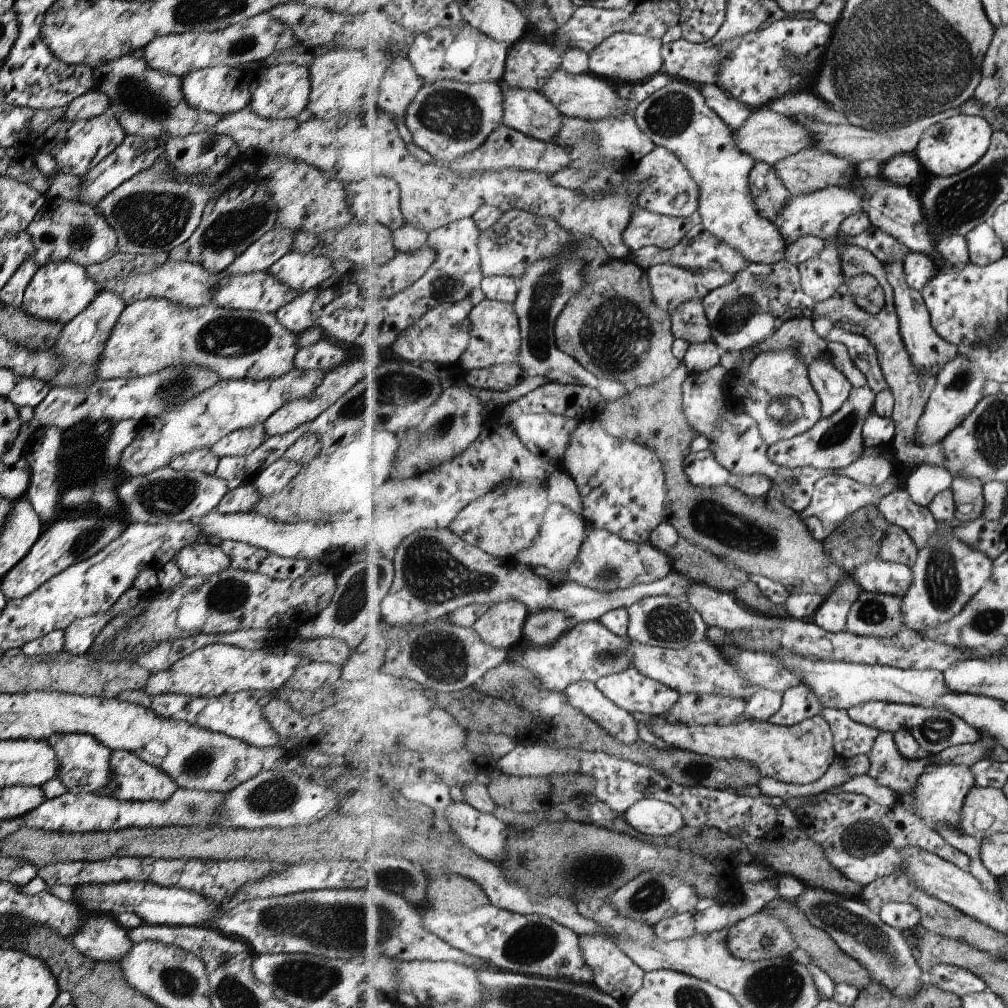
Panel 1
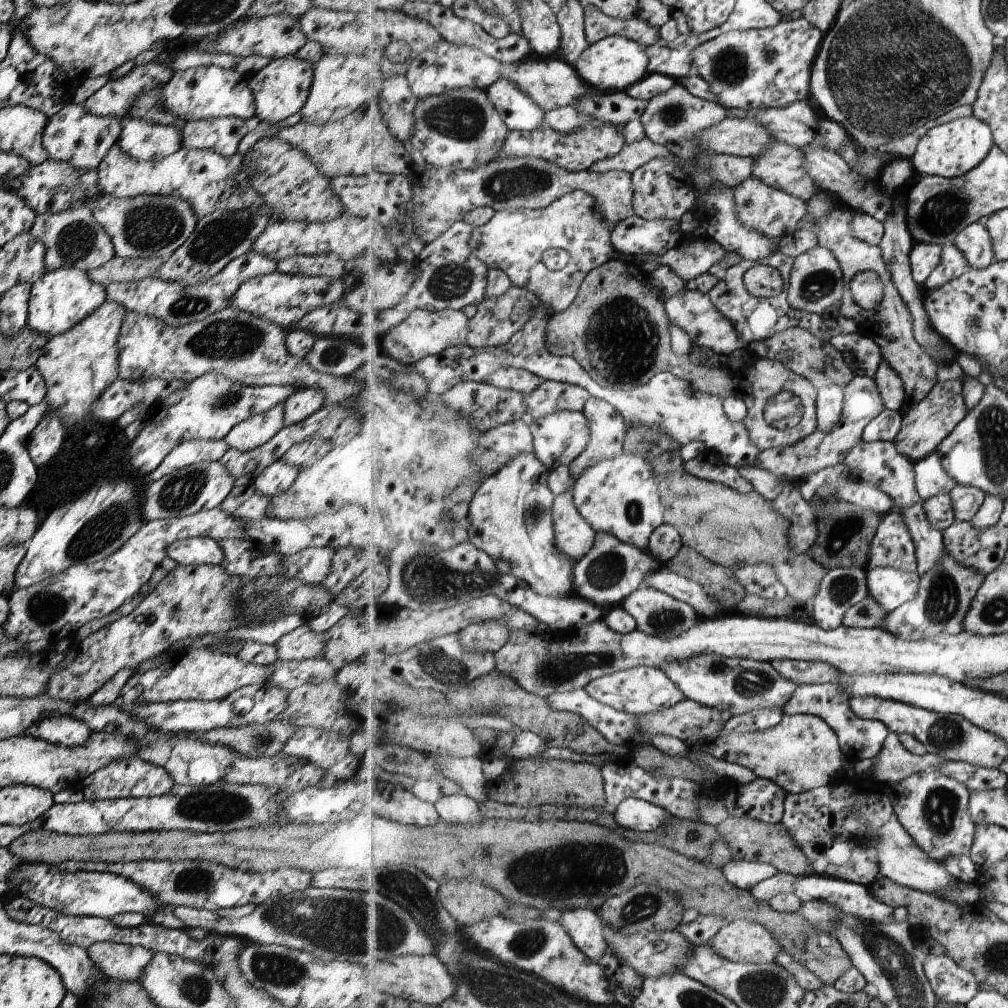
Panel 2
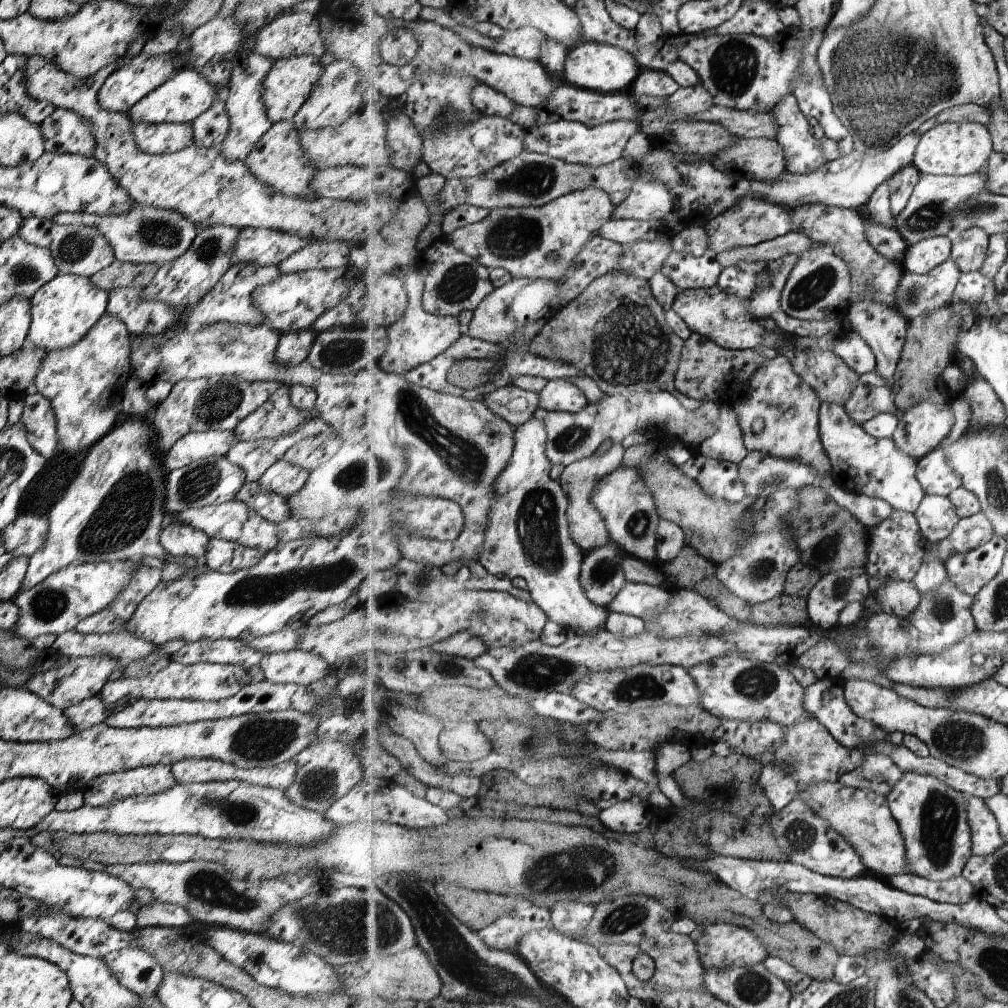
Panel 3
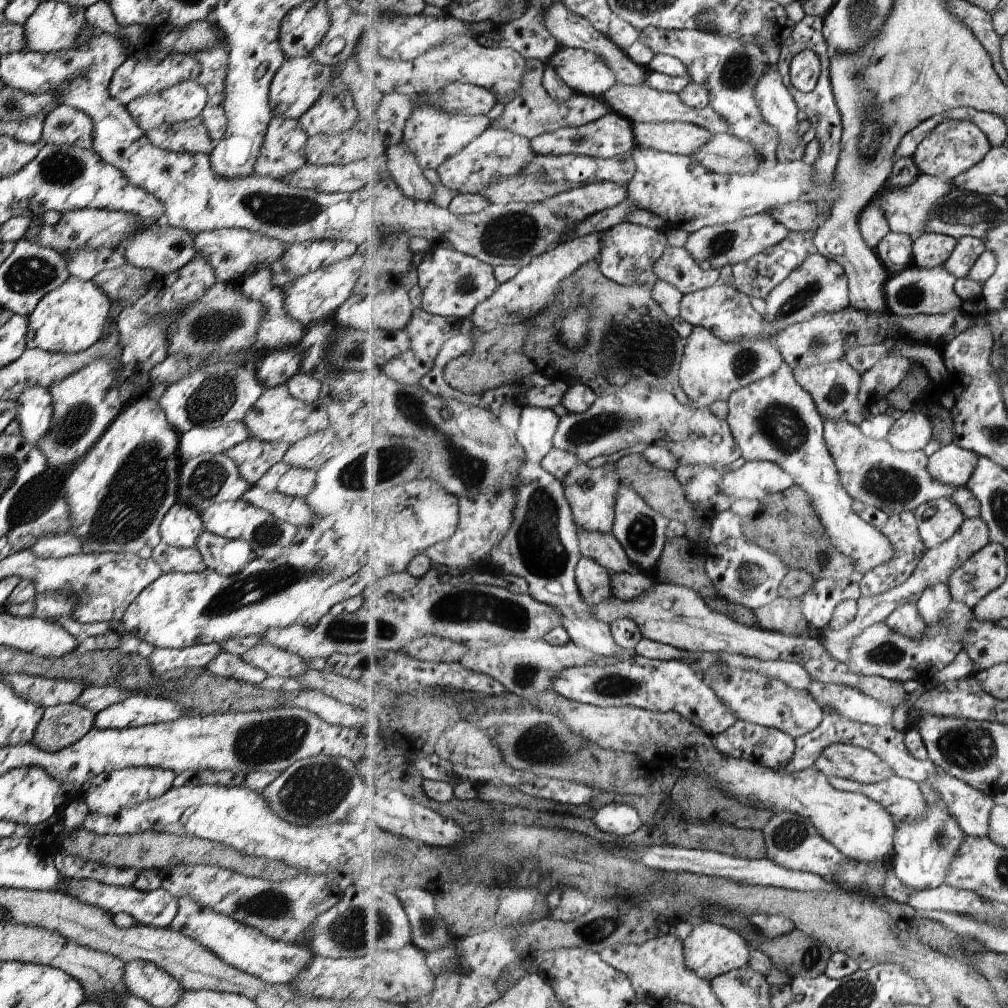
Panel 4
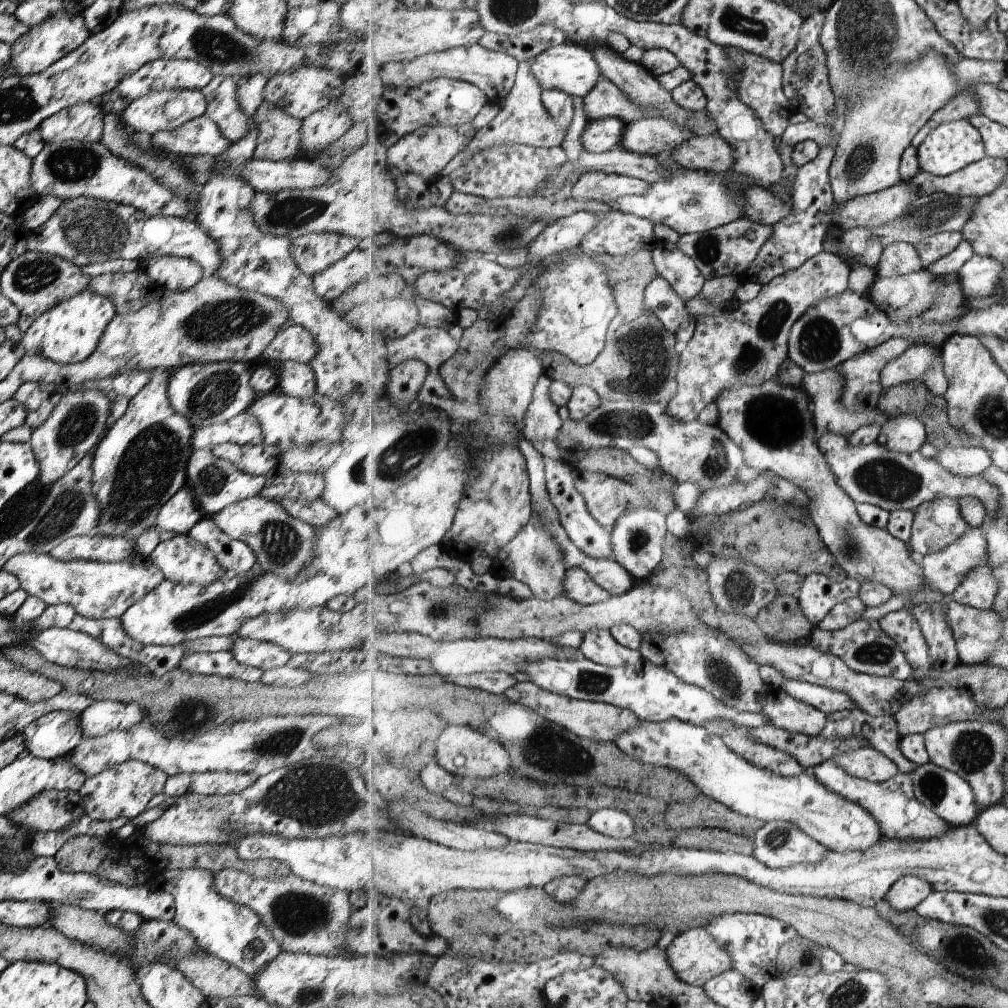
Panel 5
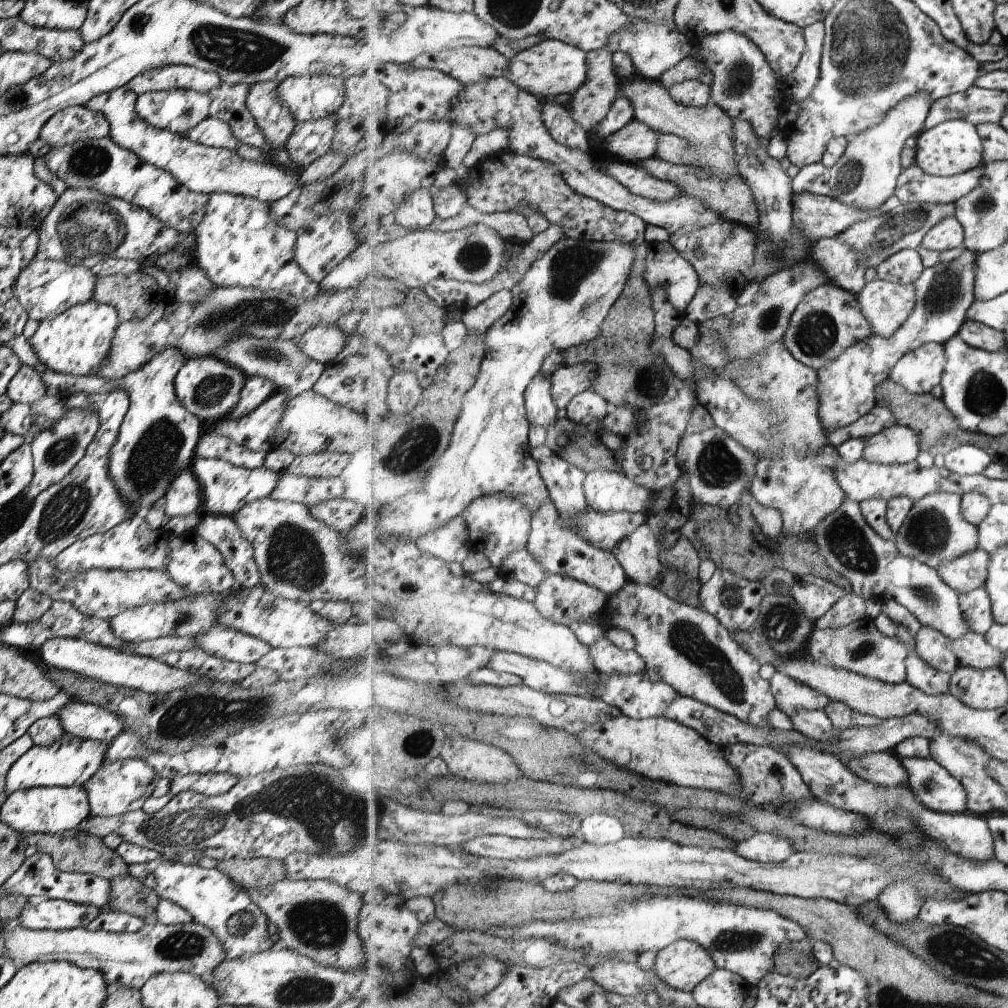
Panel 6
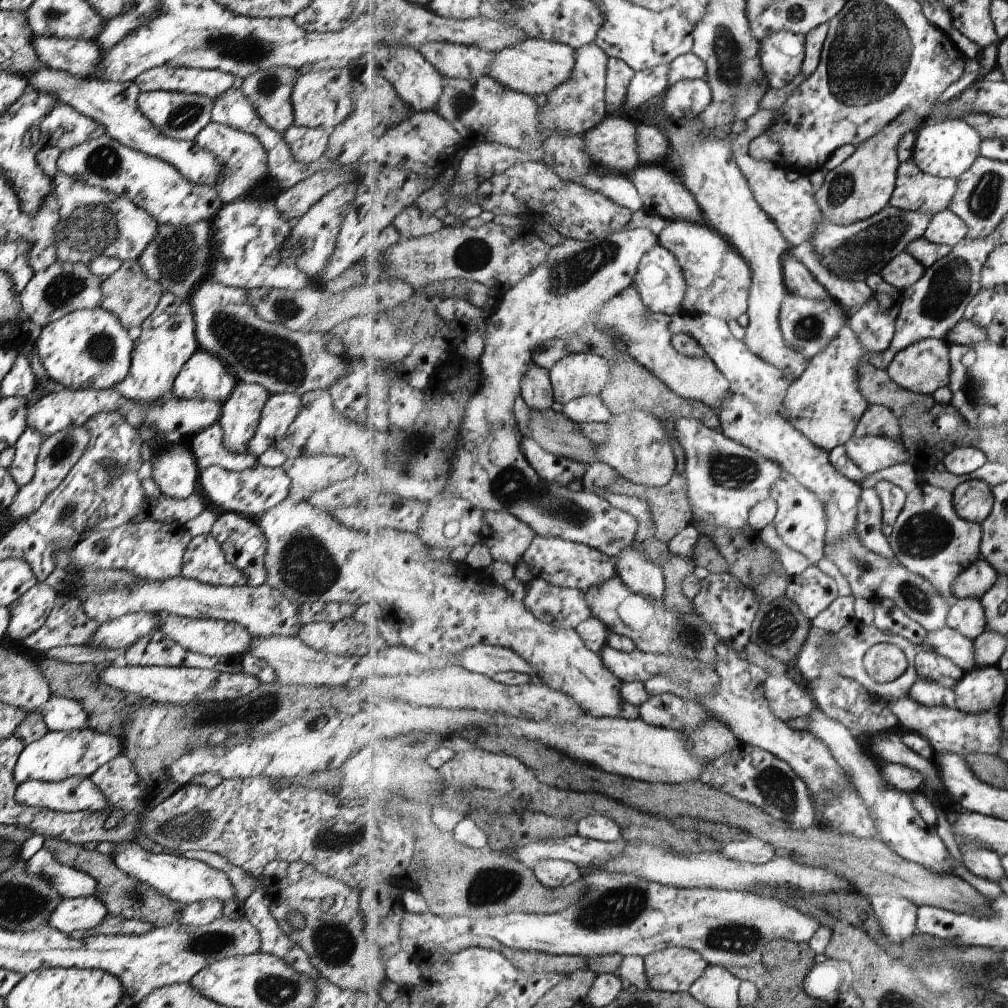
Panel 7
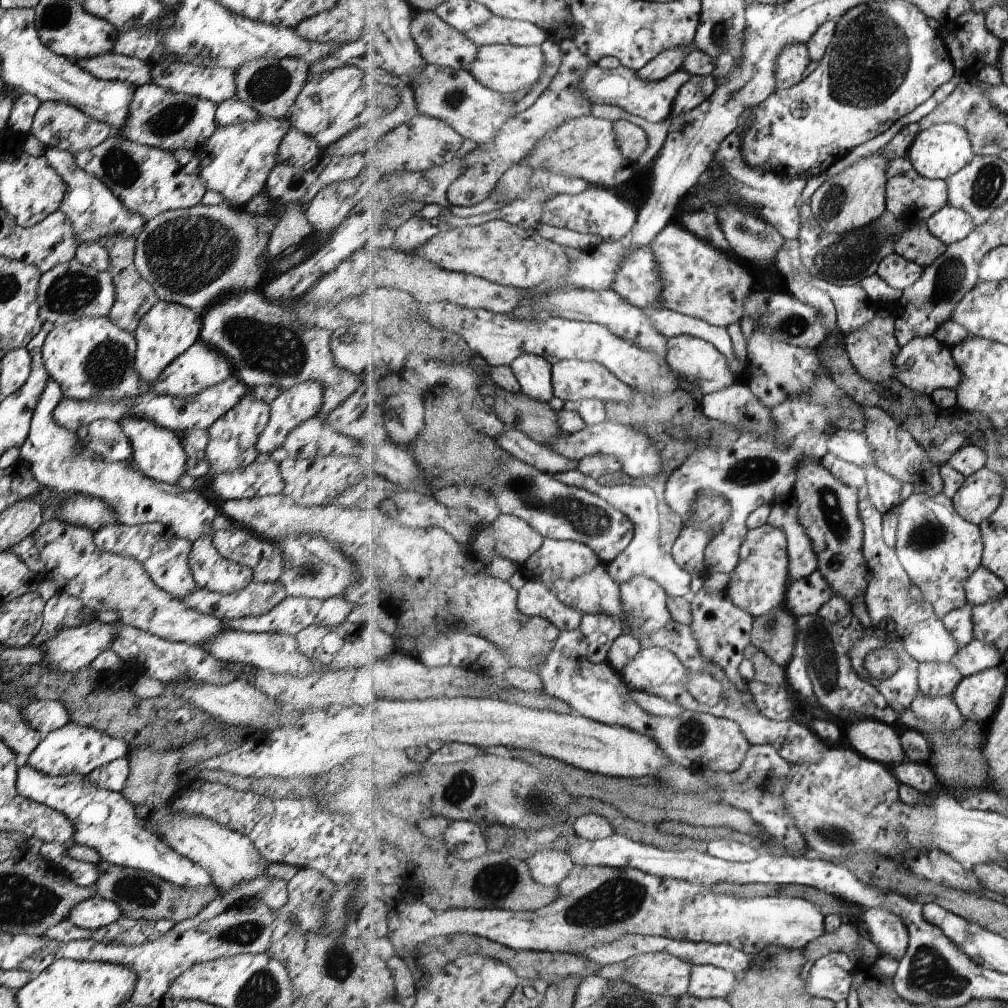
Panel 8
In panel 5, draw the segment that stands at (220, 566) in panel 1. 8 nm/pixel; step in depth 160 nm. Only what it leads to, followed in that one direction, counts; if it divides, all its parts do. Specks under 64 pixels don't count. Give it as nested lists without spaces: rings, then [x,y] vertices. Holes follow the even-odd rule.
[[[187,486],[179,487],[159,509],[155,519],[158,532],[188,534],[188,530],[201,518],[201,510]]]

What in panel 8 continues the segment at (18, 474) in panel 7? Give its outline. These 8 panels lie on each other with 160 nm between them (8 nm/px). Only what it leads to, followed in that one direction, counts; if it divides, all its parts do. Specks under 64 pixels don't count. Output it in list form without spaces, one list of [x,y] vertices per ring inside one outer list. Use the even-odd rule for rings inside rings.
[[[48,379],[31,412],[27,438],[18,447],[18,463],[29,470],[39,485],[55,494],[71,492],[99,498],[115,512],[117,523],[124,526],[158,523],[173,530],[177,538],[191,540],[191,543],[199,536],[214,534],[211,522],[217,510],[199,491],[144,477],[126,460],[105,462],[101,457],[86,454],[80,445],[80,435],[61,428],[51,418],[53,408],[62,397],[57,382]]]

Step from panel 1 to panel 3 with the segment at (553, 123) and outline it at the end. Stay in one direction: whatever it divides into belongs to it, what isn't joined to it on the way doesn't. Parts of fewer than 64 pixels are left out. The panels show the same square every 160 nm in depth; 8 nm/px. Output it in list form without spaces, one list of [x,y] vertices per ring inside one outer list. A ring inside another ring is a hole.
[[[479,84],[473,92],[474,107],[482,115],[497,115],[500,117],[509,116],[515,106],[519,106],[515,101],[510,99],[505,93],[495,90],[495,87],[488,84]]]

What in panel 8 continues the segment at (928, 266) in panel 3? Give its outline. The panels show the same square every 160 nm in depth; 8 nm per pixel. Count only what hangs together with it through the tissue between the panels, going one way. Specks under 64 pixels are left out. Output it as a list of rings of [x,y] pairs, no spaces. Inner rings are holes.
[[[951,205],[939,210],[939,213],[927,221],[927,226],[934,236],[948,246],[965,240],[976,228],[973,218],[965,210]]]

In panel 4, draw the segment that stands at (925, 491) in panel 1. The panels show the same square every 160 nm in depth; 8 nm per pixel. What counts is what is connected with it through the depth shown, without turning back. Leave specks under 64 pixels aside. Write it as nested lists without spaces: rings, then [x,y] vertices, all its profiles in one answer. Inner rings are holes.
[[[952,442],[950,445],[941,446],[930,456],[928,471],[942,483],[955,488],[965,487],[974,476],[980,458],[971,449]]]

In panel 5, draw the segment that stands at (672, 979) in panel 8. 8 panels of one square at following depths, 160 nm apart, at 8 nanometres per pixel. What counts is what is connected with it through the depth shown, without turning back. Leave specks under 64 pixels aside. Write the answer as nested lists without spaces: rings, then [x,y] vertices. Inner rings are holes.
[[[705,928],[689,929],[677,933],[669,948],[666,948],[666,957],[681,980],[698,987],[703,987],[707,981],[728,971],[733,966],[731,953],[719,944]]]

